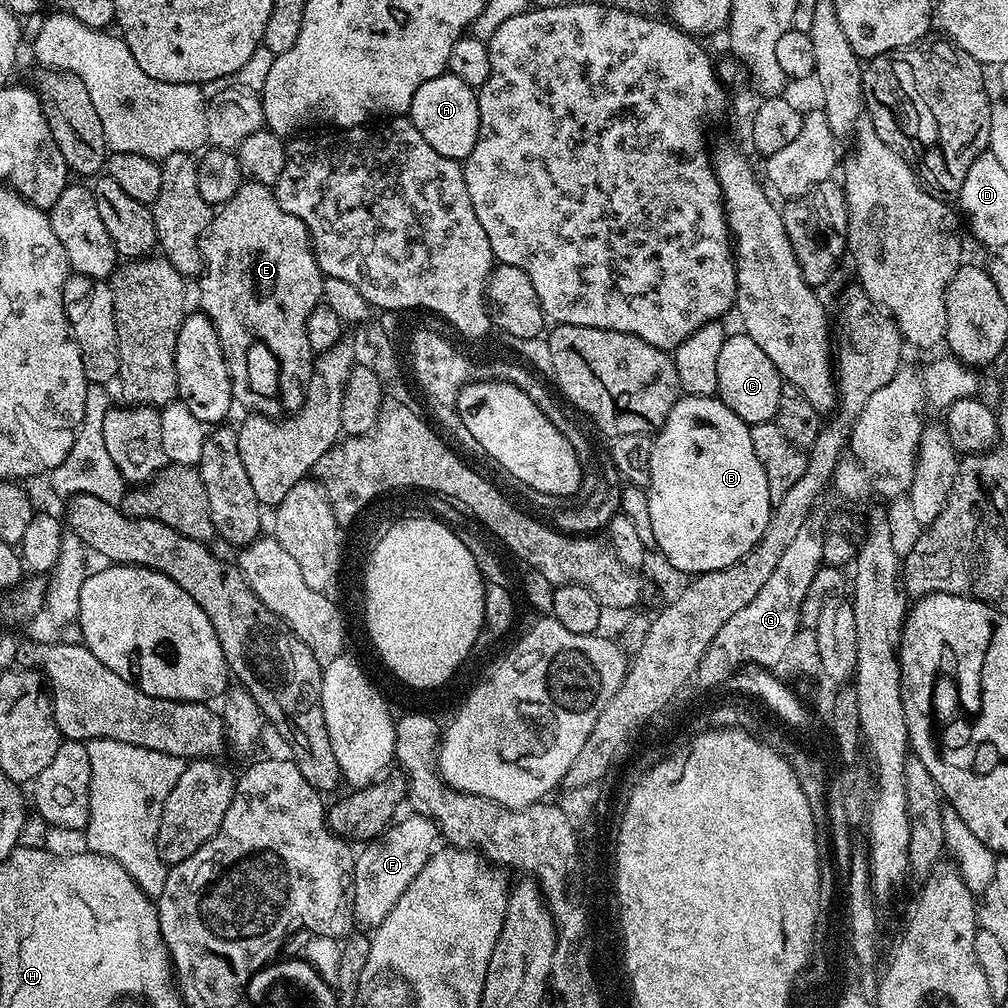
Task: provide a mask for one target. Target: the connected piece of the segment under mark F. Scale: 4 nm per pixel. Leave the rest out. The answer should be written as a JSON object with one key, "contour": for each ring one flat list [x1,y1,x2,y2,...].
{"contour":[[408,814,405,820,397,819,383,836,365,843,361,847,364,848,361,852,359,849,358,855,355,857,356,865,352,871,352,914,359,927,361,924,362,927,368,928,364,930,374,930,383,922,386,914,390,914,390,910,394,910,398,898,402,898,402,894,406,894,410,882,414,882,414,878,418,878,422,866,426,866,426,862,431,858,437,847,436,840,438,841,438,829,431,818]]}

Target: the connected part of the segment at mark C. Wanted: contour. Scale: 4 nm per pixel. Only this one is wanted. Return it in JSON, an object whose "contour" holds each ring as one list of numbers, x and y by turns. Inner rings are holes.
{"contour":[[747,334,729,335,718,353,718,396,724,405,751,426,775,421,782,377,765,352]]}

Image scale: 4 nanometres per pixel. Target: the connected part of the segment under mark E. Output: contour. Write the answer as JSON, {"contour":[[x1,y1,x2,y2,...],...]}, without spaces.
{"contour":[[249,180,241,183,238,194,234,194,234,198,230,198,215,209,213,218,208,224,208,230,204,234,202,251,204,253,204,270,198,280,200,283,198,308,210,318,210,322,220,339,222,354,226,358,226,366,232,383,233,401,239,407,241,404,242,407,248,408,244,410,252,414,273,418,291,416,293,412,304,405,304,398,308,394,308,383,314,367,314,345,308,340,308,319,315,308,321,307,324,299,324,276,320,271,316,256,312,252,312,239,302,222,302,218,294,218,294,214,286,214,286,210,282,210,282,206,278,206,278,198,273,185,259,184]]}

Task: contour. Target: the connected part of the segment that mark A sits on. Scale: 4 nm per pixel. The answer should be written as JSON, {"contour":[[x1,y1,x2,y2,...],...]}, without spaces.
{"contour":[[451,74,435,76,430,78,430,82,422,82,422,86,418,86,410,119,418,134,422,134,422,138,426,138,426,142,430,142,438,154,463,162,474,150,480,129,476,93,477,89,466,86,462,78]]}

